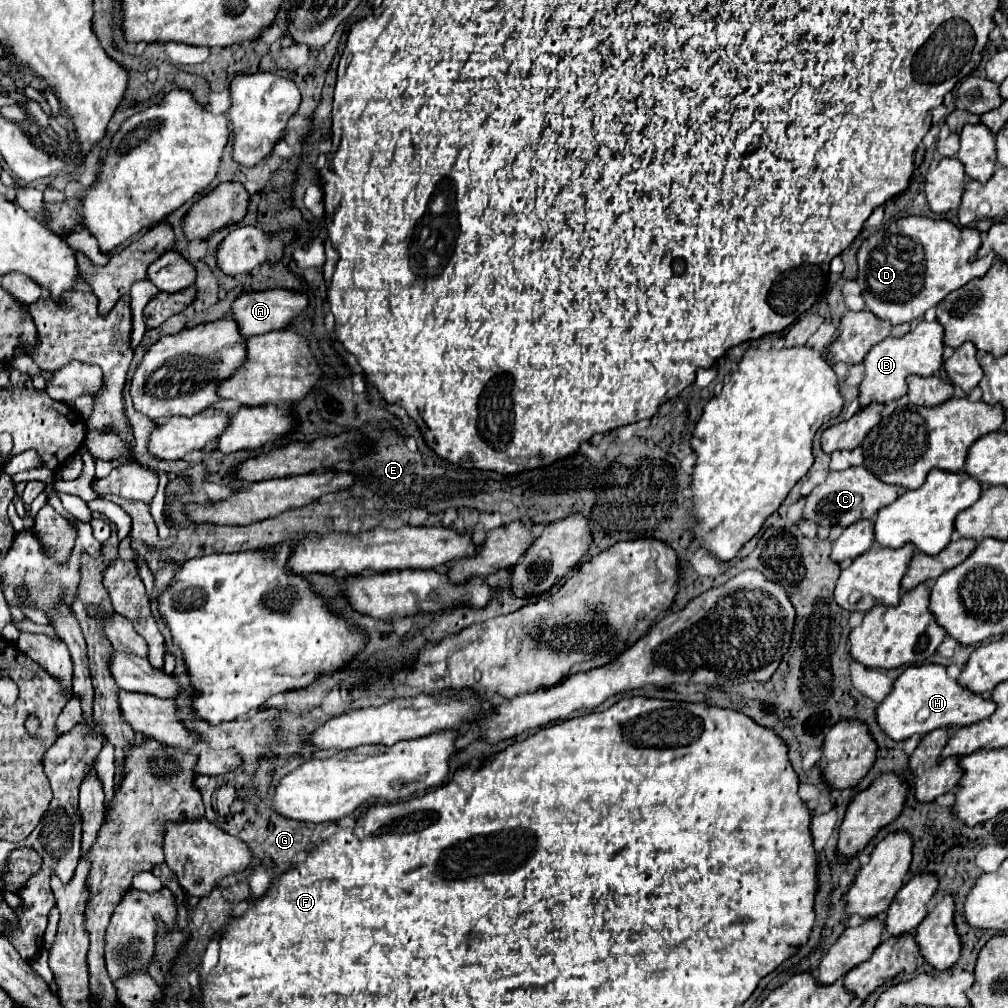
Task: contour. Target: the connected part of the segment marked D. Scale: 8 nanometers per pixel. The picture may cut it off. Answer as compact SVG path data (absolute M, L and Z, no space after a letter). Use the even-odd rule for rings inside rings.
M906 216L892 222L886 232L866 238L858 250L858 276L866 308L880 320L892 324L912 322L924 312L944 300L952 290L968 284L972 278L982 278L994 254L984 260L970 260L980 248L980 232L972 228L956 228L948 220L932 220L922 216ZM902 236L910 238L904 240ZM916 242L920 246L908 246Z

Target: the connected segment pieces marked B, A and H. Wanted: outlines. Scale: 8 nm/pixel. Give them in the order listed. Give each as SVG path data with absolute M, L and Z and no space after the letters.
M920 322L914 330L900 338L884 338L864 358L864 378L858 386L858 400L860 406L866 408L870 402L880 402L888 404L892 400L898 400L906 394L906 376L918 374L918 376L932 376L940 366L942 366L942 352L944 352L944 342L942 342L944 330L940 328L938 322Z
M274 288L274 290L250 290L240 294L230 310L230 316L236 320L238 330L244 338L256 336L256 334L266 334L272 330L284 330L288 328L288 324L306 310L308 306L308 296L300 294L300 292L292 292L292 290L282 290L282 288Z
M920 664L908 666L896 678L892 692L876 708L876 722L888 738L902 742L914 734L924 736L936 728L964 728L976 724L982 718L988 718L994 710L994 702L968 692L956 680L948 678L944 666Z

